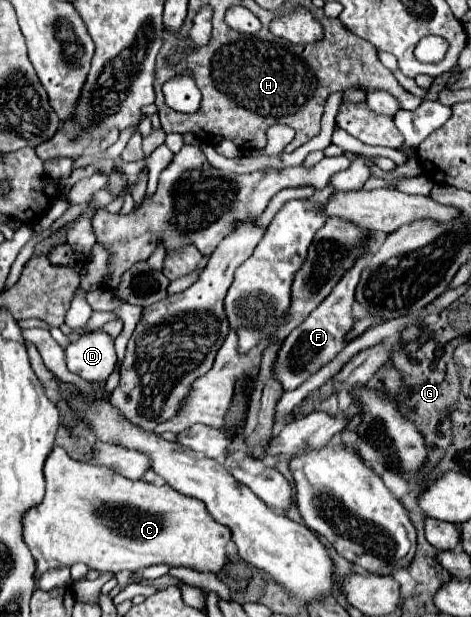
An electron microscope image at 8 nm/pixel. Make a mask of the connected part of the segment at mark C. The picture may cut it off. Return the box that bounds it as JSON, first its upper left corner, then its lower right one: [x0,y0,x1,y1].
[22,446,232,584]

